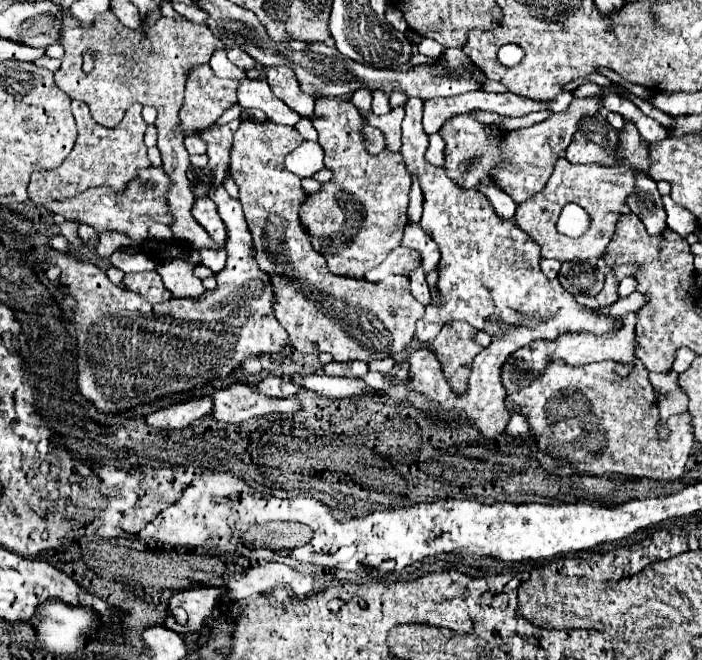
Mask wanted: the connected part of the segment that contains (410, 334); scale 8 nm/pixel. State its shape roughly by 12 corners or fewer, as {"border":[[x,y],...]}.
{"border":[[242,121],[230,173],[302,353],[372,361],[410,345],[410,277],[334,275],[284,167],[302,135]]}

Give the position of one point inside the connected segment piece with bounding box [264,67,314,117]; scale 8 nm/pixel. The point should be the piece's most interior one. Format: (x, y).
(282, 81)

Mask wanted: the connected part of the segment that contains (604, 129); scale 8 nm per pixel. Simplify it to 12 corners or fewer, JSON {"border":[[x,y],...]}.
{"border":[[602,113],[582,119],[570,163],[612,163],[618,131]]}

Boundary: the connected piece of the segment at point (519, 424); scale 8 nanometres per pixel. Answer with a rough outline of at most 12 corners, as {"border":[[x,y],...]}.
{"border":[[510,411],[506,431],[512,435],[526,435],[526,415]]}

